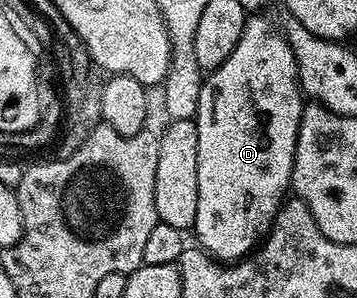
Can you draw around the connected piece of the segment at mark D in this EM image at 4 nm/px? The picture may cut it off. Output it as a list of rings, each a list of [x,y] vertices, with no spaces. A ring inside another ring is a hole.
[[[255,17],[243,28],[243,36],[230,57],[223,62],[218,70],[212,72],[203,84],[199,107],[195,110],[195,124],[197,125],[197,217],[193,228],[194,234],[199,234],[198,246],[208,255],[219,261],[238,261],[248,253],[256,250],[257,244],[266,236],[275,221],[275,215],[283,206],[289,195],[293,161],[295,160],[295,146],[299,136],[299,126],[305,106],[305,95],[300,88],[299,76],[296,74],[294,53],[286,38],[271,27],[265,20]]]

